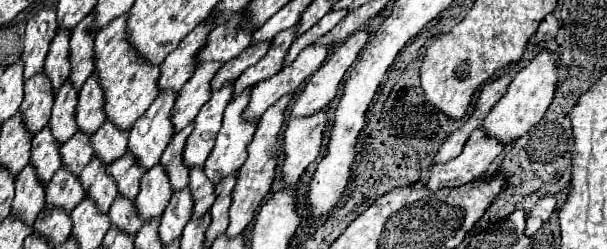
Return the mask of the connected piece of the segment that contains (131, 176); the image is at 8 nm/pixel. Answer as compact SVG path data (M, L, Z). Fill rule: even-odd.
M128 153L124 157L120 157L120 161L114 161L112 167L106 169L108 175L116 181L118 185L118 193L126 199L134 199L138 195L140 189L140 177L144 173L144 169L140 169L136 165L136 161L132 161L132 157L128 157Z

